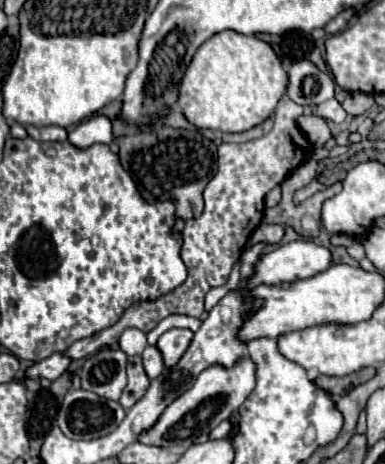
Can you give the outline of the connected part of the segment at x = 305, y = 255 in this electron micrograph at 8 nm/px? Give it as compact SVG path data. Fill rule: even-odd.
M291 241L279 245L279 249L267 253L257 263L257 275L251 279L243 295L259 285L279 285L281 281L309 279L333 265L333 255L327 247L321 247L313 241Z

